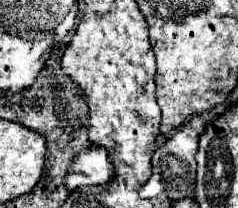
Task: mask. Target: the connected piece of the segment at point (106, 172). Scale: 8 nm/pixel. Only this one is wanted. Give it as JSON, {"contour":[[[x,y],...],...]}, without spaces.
{"contour":[[[92,146],[92,150],[82,150],[76,154],[68,174],[66,174],[66,188],[76,190],[78,186],[86,184],[106,184],[114,176],[114,166],[104,148]]]}

